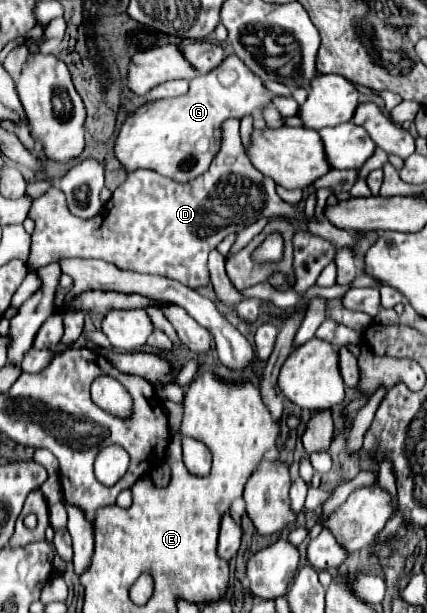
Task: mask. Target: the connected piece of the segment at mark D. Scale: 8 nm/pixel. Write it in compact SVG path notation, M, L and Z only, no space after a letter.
M229 119L223 123L221 149L215 155L215 159L211 161L211 167L201 177L197 177L185 185L169 181L153 171L139 169L137 173L127 175L123 185L119 185L117 191L113 191L109 205L105 205L93 219L87 219L87 221L73 217L69 213L69 209L65 205L65 195L61 193L61 189L49 187L41 197L37 197L33 201L27 217L35 221L35 231L31 234L31 252L29 261L27 261L29 267L36 267L32 268L33 270L61 261L61 259L67 259L67 257L99 257L99 259L105 259L105 261L117 265L119 269L169 277L183 285L189 285L191 289L197 289L197 287L209 283L207 255L211 253L211 249L215 249L227 235L249 227L251 223L255 223L261 217L267 217L267 219L283 217L289 221L307 223L309 233L321 235L321 237L333 241L333 245L337 245L337 249L347 247L347 245L355 247L357 261L359 263L363 261L363 249L355 243L355 239L353 239L353 235L349 235L349 231L337 229L335 225L329 225L329 221L325 221L325 219L315 219L315 217L307 219L303 201L299 201L297 205L283 201L275 191L275 183L269 181L267 177L265 177L265 187L263 187L263 175L249 163L249 159L245 155L245 147L239 137L239 121L237 119Z

